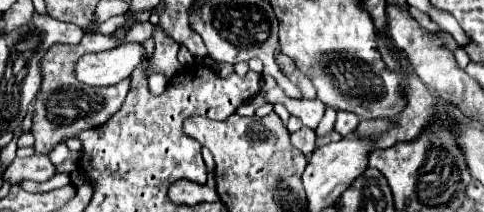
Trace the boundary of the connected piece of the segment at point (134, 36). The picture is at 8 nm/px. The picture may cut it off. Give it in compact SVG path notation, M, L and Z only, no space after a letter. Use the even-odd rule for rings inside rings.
M147 21L147 23L135 23L127 32L124 43L127 42L139 42L145 41L153 37L153 25Z

